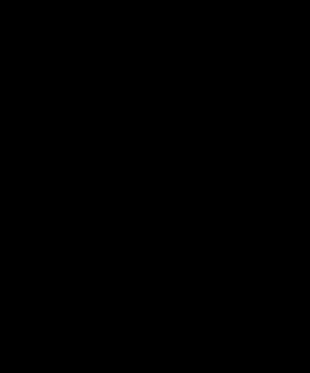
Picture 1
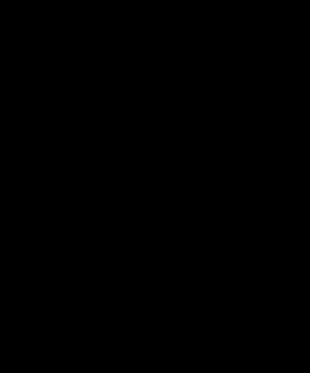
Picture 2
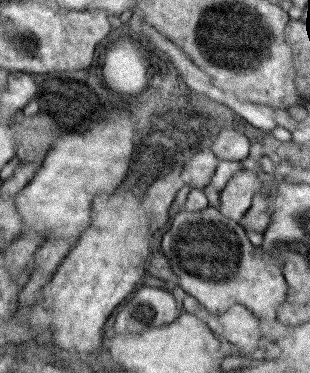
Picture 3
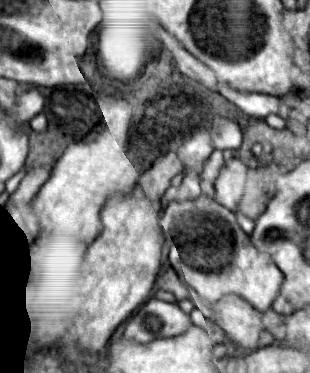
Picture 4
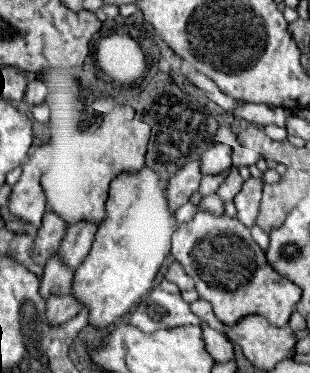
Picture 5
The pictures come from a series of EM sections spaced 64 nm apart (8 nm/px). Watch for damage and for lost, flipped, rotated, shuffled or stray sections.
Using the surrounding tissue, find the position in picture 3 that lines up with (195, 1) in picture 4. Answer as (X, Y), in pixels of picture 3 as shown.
(202, 13)

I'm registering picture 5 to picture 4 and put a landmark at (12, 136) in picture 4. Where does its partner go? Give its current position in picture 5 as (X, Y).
(15, 127)

